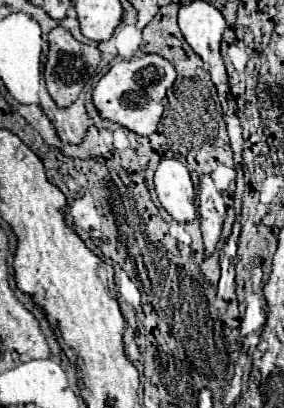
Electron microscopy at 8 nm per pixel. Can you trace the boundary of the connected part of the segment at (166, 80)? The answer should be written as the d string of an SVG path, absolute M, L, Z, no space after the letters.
M155 53L141 59L119 61L101 77L97 87L93 89L93 103L103 119L127 127L137 135L151 135L161 121L167 103L167 89L173 87L175 75L177 73L173 65Z

